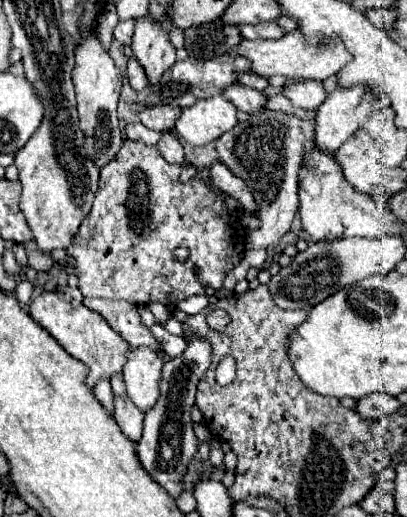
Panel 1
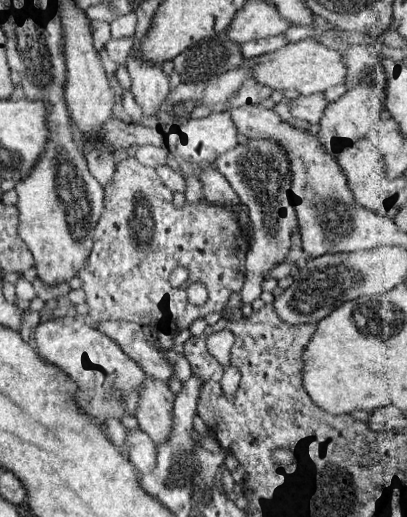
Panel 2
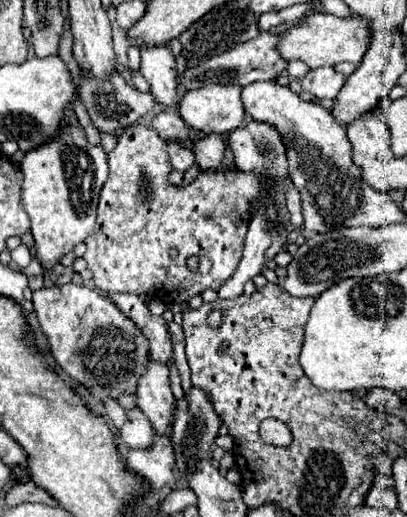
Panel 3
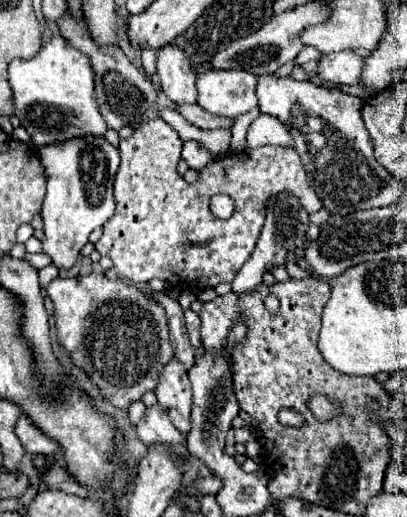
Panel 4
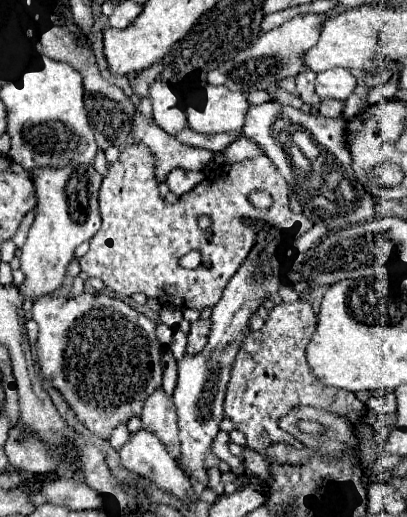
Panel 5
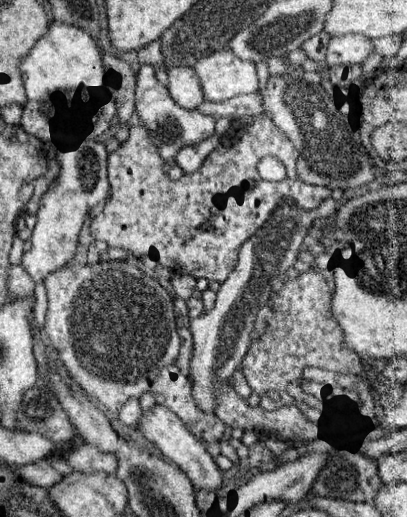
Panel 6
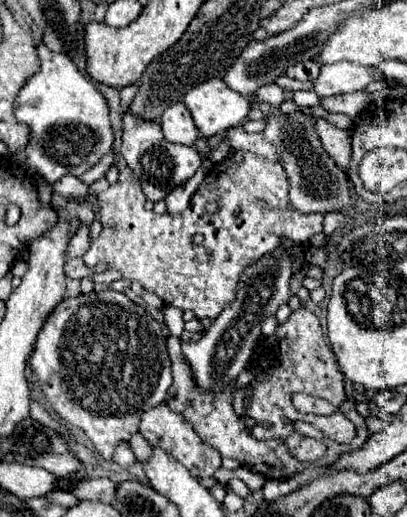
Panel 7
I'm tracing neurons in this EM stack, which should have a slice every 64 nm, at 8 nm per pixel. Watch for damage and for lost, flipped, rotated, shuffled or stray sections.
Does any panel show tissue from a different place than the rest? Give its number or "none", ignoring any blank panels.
none

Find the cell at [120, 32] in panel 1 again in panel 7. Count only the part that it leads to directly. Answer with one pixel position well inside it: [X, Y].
[120, 13]

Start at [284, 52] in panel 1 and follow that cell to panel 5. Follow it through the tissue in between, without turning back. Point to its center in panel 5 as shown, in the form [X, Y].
[366, 37]

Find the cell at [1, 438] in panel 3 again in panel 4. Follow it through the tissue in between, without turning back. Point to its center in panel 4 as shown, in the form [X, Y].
[33, 440]

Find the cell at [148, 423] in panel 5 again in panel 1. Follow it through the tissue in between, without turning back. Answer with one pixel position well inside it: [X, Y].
[143, 373]

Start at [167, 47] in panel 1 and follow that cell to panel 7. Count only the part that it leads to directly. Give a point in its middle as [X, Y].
[178, 126]

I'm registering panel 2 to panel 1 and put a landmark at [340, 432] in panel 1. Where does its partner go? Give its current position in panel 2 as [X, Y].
[348, 448]

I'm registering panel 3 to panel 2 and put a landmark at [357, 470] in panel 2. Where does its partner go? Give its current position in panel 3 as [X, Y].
[348, 449]

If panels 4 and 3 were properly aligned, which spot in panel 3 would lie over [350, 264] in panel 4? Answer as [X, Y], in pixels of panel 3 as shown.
[336, 278]

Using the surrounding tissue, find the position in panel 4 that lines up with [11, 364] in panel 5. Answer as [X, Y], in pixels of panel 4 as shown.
[26, 345]

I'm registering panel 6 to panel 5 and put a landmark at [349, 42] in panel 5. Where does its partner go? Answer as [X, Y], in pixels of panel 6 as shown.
[359, 10]

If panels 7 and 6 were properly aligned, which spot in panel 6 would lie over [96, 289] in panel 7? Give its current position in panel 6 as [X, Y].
[106, 255]

